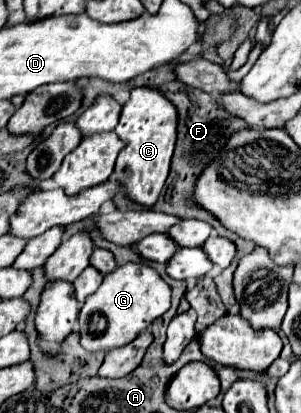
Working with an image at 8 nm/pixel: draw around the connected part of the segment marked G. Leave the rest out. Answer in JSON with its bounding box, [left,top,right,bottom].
[80,263,170,353]

